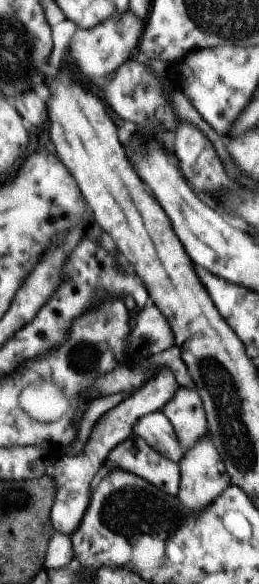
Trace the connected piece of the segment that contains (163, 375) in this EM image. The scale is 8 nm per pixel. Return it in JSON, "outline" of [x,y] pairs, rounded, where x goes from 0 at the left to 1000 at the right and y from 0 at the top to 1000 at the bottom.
{"outline":[[[614,630],[571,646],[533,664],[471,683],[448,695],[405,704],[359,726],[347,750],[320,769],[282,783],[236,776],[189,793],[189,812],[201,815],[216,842],[189,877],[197,899],[216,913],[270,918],[297,904],[324,875],[336,872],[355,832],[402,801],[413,777],[452,760],[510,743],[517,724],[560,709],[618,704],[625,695],[695,663],[649,630]]]}

